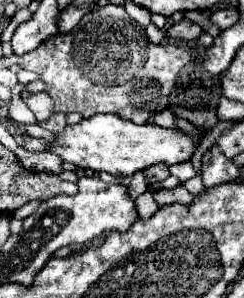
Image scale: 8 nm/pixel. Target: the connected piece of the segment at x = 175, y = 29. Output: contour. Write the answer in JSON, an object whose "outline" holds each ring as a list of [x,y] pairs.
{"outline":[[[181,20],[177,24],[173,24],[167,30],[169,38],[179,38],[179,40],[195,40],[199,34],[203,32],[203,28],[199,28],[197,24],[193,24],[191,20]]]}

